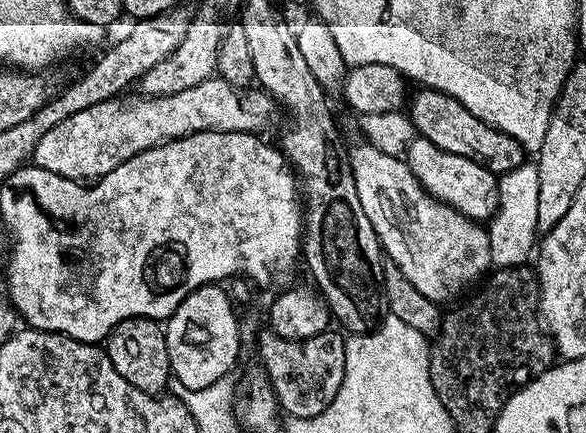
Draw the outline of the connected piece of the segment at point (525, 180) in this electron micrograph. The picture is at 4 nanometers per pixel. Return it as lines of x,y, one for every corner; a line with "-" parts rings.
526,163
500,174
495,200
495,212
487,225
492,264
497,267
526,264
539,241
539,171
536,164

